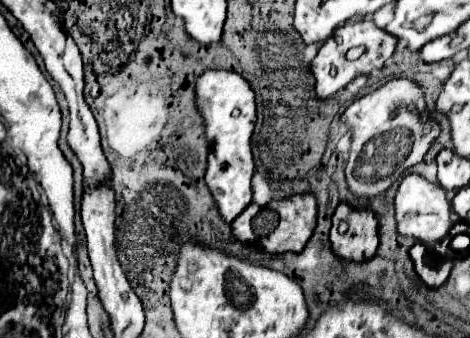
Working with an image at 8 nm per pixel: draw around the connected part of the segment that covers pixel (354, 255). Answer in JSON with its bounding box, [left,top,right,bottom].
[330,204,378,262]

